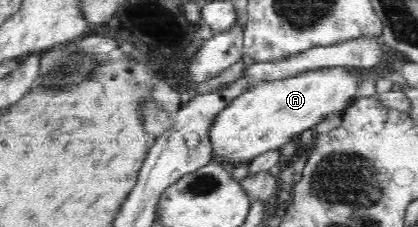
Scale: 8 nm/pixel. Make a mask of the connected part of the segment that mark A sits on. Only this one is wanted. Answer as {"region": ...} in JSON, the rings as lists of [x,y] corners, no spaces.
{"region":[[[333,67],[255,84],[232,99],[216,117],[210,129],[213,162],[232,168],[271,150],[282,149],[304,131],[314,129],[328,115],[346,110],[350,99],[358,93],[360,83],[373,75],[371,70]]]}

